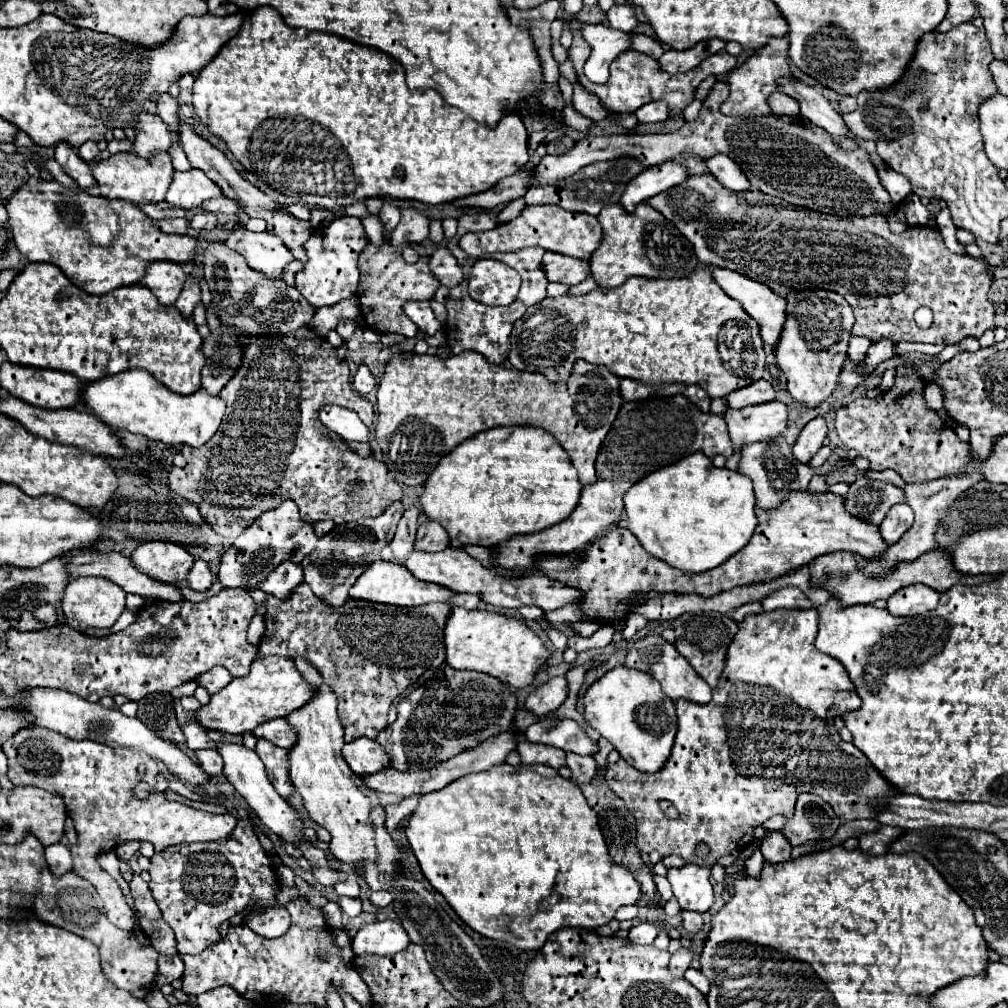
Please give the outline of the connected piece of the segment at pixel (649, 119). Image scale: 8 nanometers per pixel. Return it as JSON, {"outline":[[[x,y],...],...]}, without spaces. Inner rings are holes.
{"outline":[[[649,103],[641,109],[635,111],[639,123],[661,123],[665,119],[669,119],[669,109],[665,107],[665,103]]]}

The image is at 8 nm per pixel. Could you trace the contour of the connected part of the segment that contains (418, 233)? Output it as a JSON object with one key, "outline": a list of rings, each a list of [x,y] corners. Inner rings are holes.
{"outline":[[[405,209],[401,211],[401,221],[389,235],[389,243],[393,247],[399,247],[403,243],[421,243],[429,235],[429,219],[415,211],[415,209]]]}

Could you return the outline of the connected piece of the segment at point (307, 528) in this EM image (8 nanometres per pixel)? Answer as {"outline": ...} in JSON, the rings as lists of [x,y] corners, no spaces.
{"outline":[[[287,499],[277,509],[265,511],[261,517],[257,517],[253,525],[247,527],[233,541],[233,545],[221,555],[217,579],[225,589],[237,589],[237,587],[251,589],[253,585],[265,581],[269,577],[269,571],[273,571],[273,567],[281,565],[283,561],[301,563],[303,557],[315,549],[315,543],[317,535],[313,527],[301,521],[297,505]]]}

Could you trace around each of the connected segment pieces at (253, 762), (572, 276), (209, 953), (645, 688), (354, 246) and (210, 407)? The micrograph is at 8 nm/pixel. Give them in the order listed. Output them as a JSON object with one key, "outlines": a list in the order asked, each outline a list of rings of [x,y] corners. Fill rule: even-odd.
{"outlines":[[[[219,741],[217,743],[217,751],[219,755],[223,757],[223,775],[227,777],[227,781],[237,789],[239,795],[245,797],[245,801],[249,803],[249,807],[255,811],[255,815],[259,817],[259,821],[269,827],[275,835],[281,835],[285,841],[289,843],[295,843],[299,841],[299,849],[303,851],[303,857],[313,863],[313,865],[323,865],[323,867],[329,867],[327,865],[327,859],[325,859],[325,853],[321,849],[315,849],[311,845],[311,841],[305,841],[301,839],[301,829],[305,827],[299,813],[291,807],[289,801],[281,799],[275,791],[275,787],[269,783],[267,779],[267,773],[265,773],[265,767],[261,763],[261,759],[257,757],[255,751],[243,747],[243,745],[233,745],[233,743],[225,743],[225,741]]],[[[547,251],[541,261],[541,271],[545,271],[547,281],[555,281],[571,287],[581,283],[589,275],[589,263]]],[[[299,895],[295,901],[289,901],[285,907],[293,915],[293,921],[291,921],[291,929],[279,939],[269,941],[265,937],[259,937],[243,923],[229,925],[227,933],[221,935],[221,939],[217,943],[213,943],[199,955],[187,955],[183,959],[183,963],[185,963],[183,991],[189,995],[199,995],[199,993],[215,989],[219,985],[229,985],[239,995],[243,995],[247,1001],[255,1003],[257,1007],[271,1007],[275,1003],[281,1003],[283,999],[287,999],[291,1003],[299,1003],[299,1005],[313,1003],[315,1007],[327,1007],[327,1001],[325,1001],[327,987],[333,983],[335,987],[341,987],[343,991],[347,991],[359,1005],[371,1005],[371,993],[369,993],[367,985],[357,975],[357,971],[343,961],[343,955],[341,955],[337,943],[333,943],[333,935],[331,935],[331,929],[327,927],[323,911],[319,907],[311,907],[303,895]],[[319,951],[327,953],[329,961],[317,961]]],[[[629,667],[611,669],[587,689],[585,721],[609,739],[631,767],[643,773],[657,773],[665,765],[677,733],[673,701],[663,695],[653,677]]],[[[357,217],[335,219],[331,223],[331,231],[327,227],[325,231],[317,231],[315,235],[311,235],[309,241],[305,243],[309,261],[305,263],[305,269],[297,273],[297,289],[301,291],[301,295],[309,303],[313,303],[313,307],[327,307],[353,297],[357,293],[357,283],[359,283],[357,257],[367,247],[367,243],[369,241],[365,237],[363,225]]],[[[129,369],[95,383],[87,383],[83,389],[83,403],[93,415],[107,421],[113,429],[127,429],[139,433],[151,441],[161,441],[167,447],[201,447],[219,429],[225,401],[199,389],[191,395],[177,395],[159,383],[145,369]]]]}

